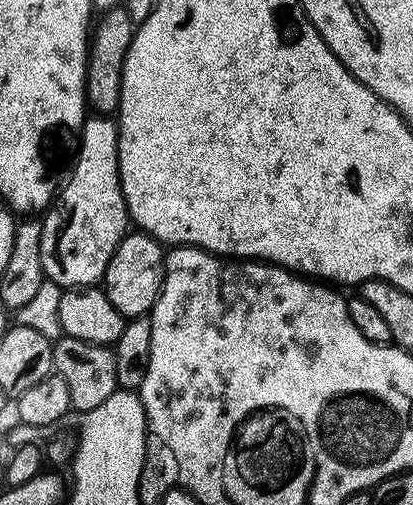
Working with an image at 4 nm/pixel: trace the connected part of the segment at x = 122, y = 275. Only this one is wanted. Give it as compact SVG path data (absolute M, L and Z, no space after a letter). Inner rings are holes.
M140 230L130 231L119 242L115 254L105 271L103 291L111 298L111 306L126 318L148 316L161 293L161 283L165 277L166 249L160 240Z

